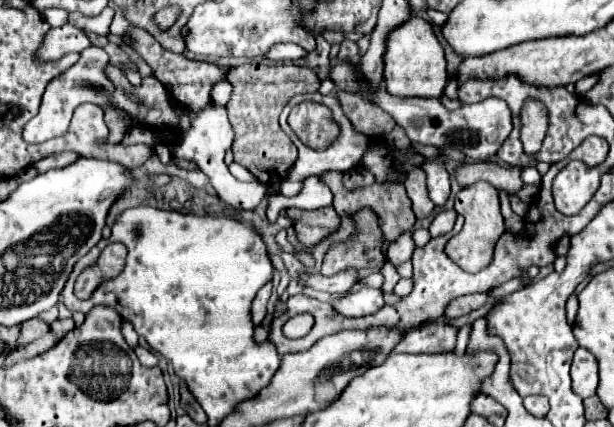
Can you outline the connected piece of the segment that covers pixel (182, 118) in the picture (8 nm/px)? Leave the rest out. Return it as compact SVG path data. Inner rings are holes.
M108 64L106 74L116 84L116 96L112 102L116 102L135 119L152 126L168 125L180 132L190 128L190 116L184 110L180 112L172 104L172 100L166 96L164 86L154 76L146 76L140 86L132 86L126 80L126 76L112 64ZM128 94L136 94L138 100L142 100L142 108L138 108L138 104L134 104L134 100Z

